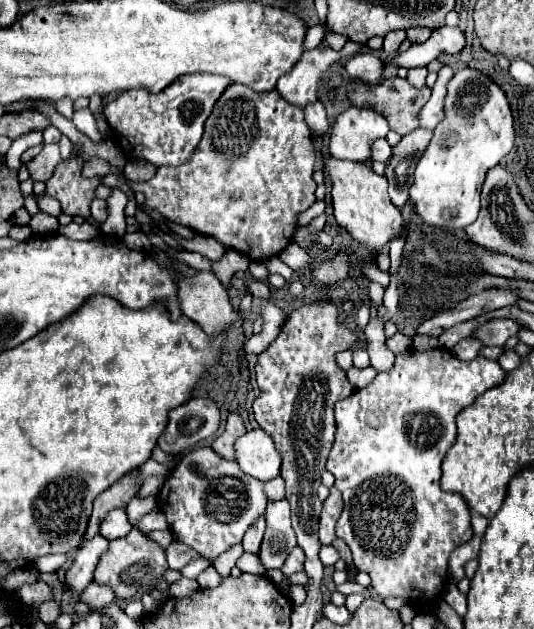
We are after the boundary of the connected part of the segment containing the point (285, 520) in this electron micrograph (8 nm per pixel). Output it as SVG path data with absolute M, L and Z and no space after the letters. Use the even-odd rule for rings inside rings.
M286 499L268 503L266 533L258 553L262 565L266 569L280 569L294 547L296 547L296 535L290 525L290 503Z

